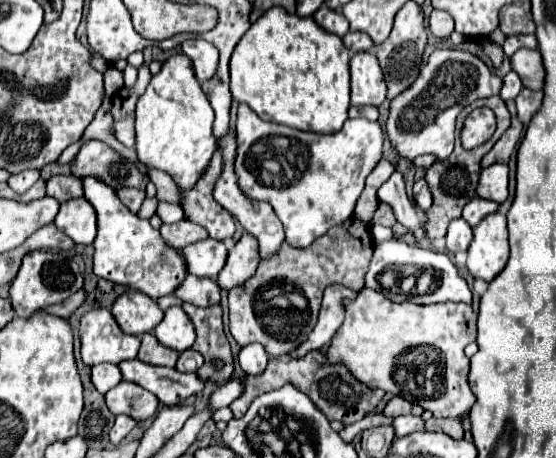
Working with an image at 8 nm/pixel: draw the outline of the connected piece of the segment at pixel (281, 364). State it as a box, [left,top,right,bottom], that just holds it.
[230,349,384,425]

